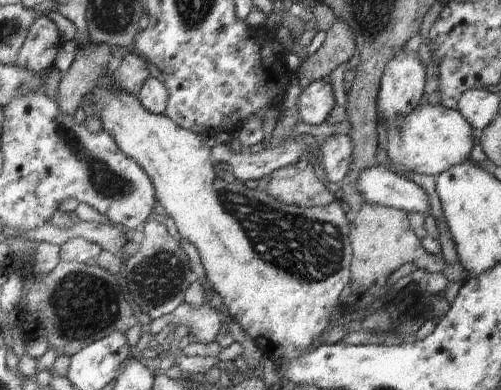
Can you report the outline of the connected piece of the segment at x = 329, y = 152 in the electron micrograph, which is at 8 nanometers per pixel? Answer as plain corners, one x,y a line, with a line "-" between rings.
332,135
324,138
320,143
322,158
320,162
324,165
326,177
329,182
338,183
346,177
350,163
354,157
354,145
349,135

